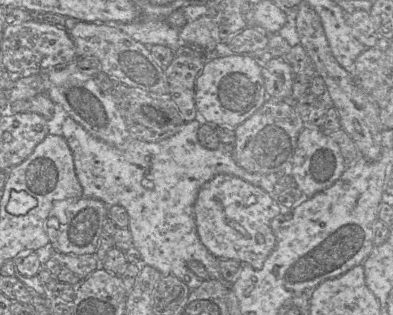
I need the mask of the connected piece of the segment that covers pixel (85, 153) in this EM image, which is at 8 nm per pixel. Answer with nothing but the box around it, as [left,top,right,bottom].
[62,112,279,289]

